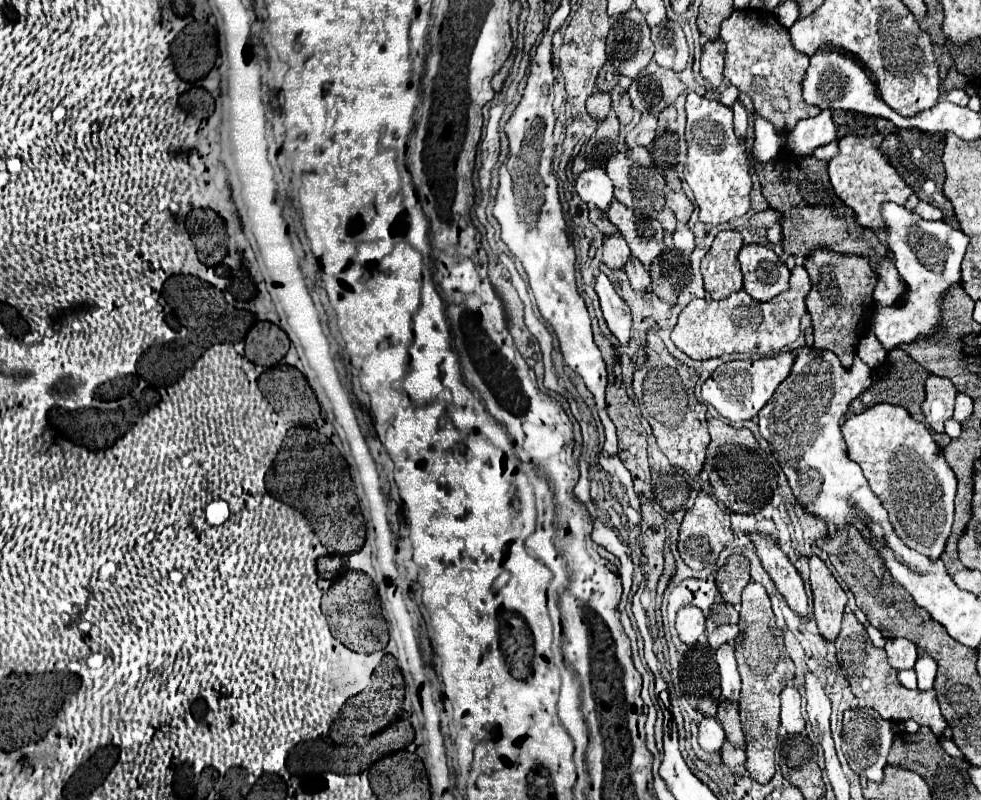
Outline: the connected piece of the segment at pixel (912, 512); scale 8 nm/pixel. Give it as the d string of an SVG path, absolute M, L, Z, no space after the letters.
M876 404L862 414L850 416L842 424L842 434L846 442L846 454L850 460L858 462L872 492L882 500L890 516L890 524L896 536L912 550L928 556L930 560L938 560L944 552L946 540L952 530L954 520L954 496L956 496L956 476L948 468L942 448L930 436L930 430L916 422L904 408L892 404Z

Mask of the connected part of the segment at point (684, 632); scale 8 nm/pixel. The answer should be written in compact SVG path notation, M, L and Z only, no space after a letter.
M682 606L676 614L676 630L680 634L680 640L688 646L696 644L698 638L706 632L706 626L704 626L706 618L702 614L700 608L696 606Z

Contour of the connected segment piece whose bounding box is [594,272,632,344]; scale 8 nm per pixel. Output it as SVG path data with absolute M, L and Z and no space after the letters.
M598 274L596 278L596 294L600 298L600 306L604 312L604 320L610 328L610 332L620 340L620 344L626 344L630 340L630 326L632 326L632 316L630 308L626 302L616 294L612 282L608 280L606 274Z

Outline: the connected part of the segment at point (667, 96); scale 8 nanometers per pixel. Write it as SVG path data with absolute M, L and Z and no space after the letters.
M650 62L636 76L636 80L632 80L628 94L636 110L658 116L666 106L674 104L674 100L684 90L686 88L676 72L672 72L670 68L662 68L656 62Z

